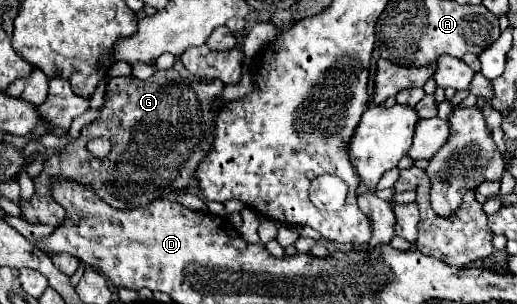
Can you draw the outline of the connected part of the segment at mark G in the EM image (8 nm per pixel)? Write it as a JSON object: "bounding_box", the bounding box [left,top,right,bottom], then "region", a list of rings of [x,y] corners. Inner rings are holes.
{"bounding_box":[19,62,225,226],"region":[[[181,62],[169,70],[155,72],[149,80],[123,76],[111,78],[101,116],[81,130],[81,136],[67,146],[65,154],[47,160],[45,170],[35,180],[35,194],[29,200],[19,198],[21,218],[29,224],[59,226],[65,212],[55,200],[51,200],[47,182],[53,176],[83,174],[79,164],[89,164],[89,182],[101,182],[101,198],[121,210],[147,206],[157,198],[189,188],[201,162],[213,148],[217,122],[213,102],[221,96],[223,88],[225,84],[219,80],[191,78]],[[91,138],[109,138],[111,152],[101,160],[89,158],[85,146]]]}

